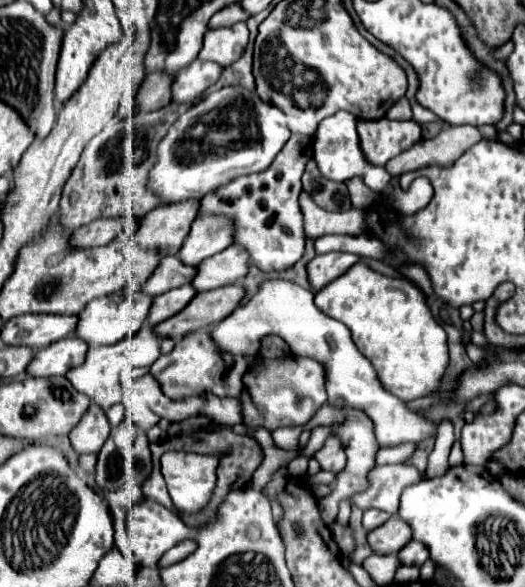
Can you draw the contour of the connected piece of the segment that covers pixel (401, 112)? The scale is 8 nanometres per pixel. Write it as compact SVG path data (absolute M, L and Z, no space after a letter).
M403 97L399 99L389 111L387 111L387 117L389 119L411 119L411 105L409 105L409 99Z

